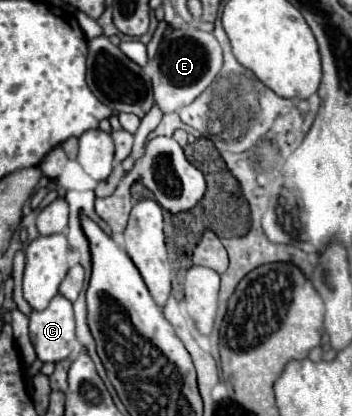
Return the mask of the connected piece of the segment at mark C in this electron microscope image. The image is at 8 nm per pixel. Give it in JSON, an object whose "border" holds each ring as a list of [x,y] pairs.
{"border":[[[56,295],[44,311],[32,311],[30,337],[40,361],[66,359],[78,343],[72,303],[64,295]]]}

